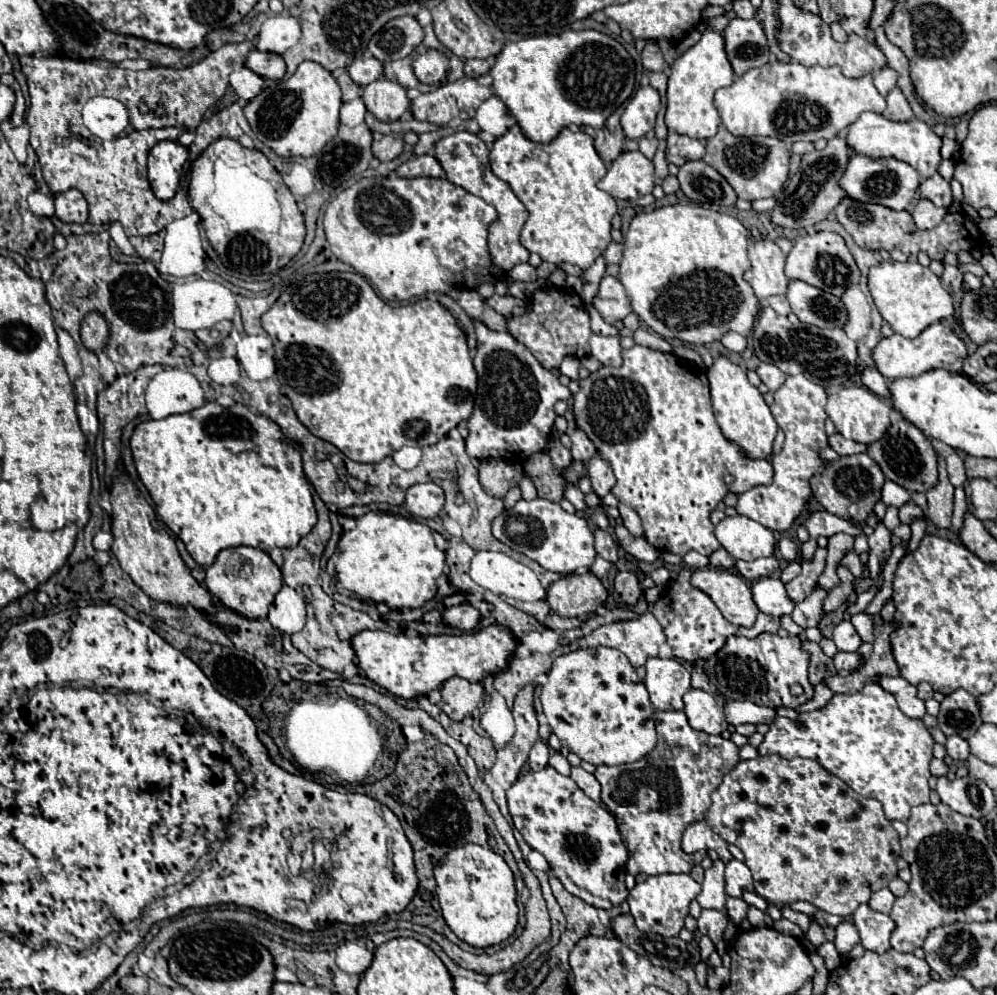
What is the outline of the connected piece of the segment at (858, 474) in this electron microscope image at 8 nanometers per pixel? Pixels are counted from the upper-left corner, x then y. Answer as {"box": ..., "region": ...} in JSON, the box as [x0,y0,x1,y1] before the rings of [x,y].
{"box":[811,453,885,521],"region":[[[867,453],[841,457],[829,463],[829,467],[821,475],[815,475],[811,479],[815,499],[825,507],[827,513],[837,515],[845,521],[865,521],[873,513],[875,503],[881,501],[883,483],[885,483],[885,475]]]}

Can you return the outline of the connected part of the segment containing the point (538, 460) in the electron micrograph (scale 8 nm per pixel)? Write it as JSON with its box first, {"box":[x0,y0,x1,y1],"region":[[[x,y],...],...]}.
{"box":[523,451,585,503],"region":[[[545,451],[531,455],[523,469],[531,475],[539,497],[555,503],[563,501],[567,485],[579,485],[579,481],[585,477],[585,461],[571,461],[567,469],[557,469]]]}

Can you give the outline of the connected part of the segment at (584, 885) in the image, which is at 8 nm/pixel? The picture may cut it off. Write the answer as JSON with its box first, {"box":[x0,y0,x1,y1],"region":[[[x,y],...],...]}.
{"box":[507,765,629,909],"region":[[[549,765],[541,771],[529,771],[507,791],[507,803],[523,839],[545,855],[551,863],[551,873],[557,875],[569,893],[601,909],[611,909],[627,899],[625,875],[629,853],[615,817],[589,799],[571,777],[557,773]]]}

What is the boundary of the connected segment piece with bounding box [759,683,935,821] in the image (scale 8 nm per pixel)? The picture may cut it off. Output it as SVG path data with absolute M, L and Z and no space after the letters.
M871 683L853 695L835 695L823 709L813 713L801 713L799 721L777 717L769 731L765 733L763 743L759 745L759 755L777 753L785 759L807 757L819 761L829 773L843 779L855 793L863 797L875 797L881 801L887 819L909 819L909 809L913 805L929 803L929 765L933 761L935 739L929 735L921 719L907 717L899 707L895 697L885 691L881 685Z

